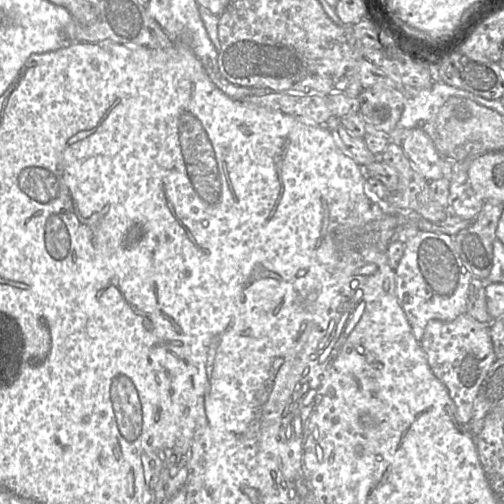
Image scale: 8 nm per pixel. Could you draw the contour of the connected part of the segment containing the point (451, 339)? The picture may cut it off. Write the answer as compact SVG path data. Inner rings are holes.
M463 313L450 322L429 321L420 341L430 369L449 392L459 424L471 419L479 388L496 361L490 328L490 323L480 322L468 313Z

